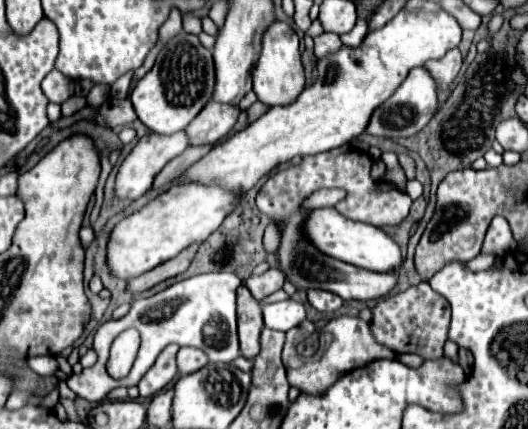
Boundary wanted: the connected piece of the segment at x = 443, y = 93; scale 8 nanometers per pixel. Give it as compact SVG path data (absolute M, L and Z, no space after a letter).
M458 47L450 49L444 57L428 61L424 65L424 69L430 71L430 75L436 81L436 87L438 87L438 109L440 109L448 101L450 87L452 87L454 79L458 77L460 69L462 69L462 53L460 53Z

